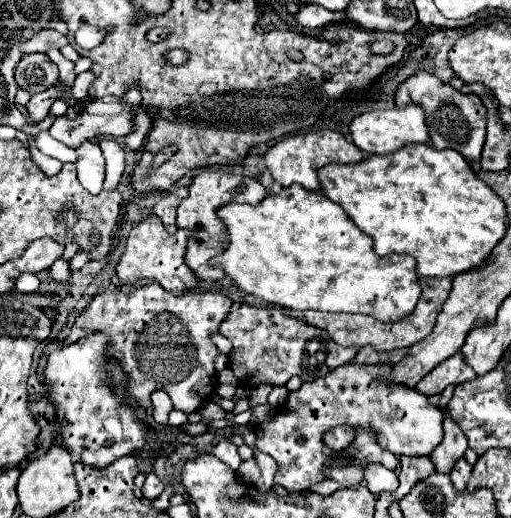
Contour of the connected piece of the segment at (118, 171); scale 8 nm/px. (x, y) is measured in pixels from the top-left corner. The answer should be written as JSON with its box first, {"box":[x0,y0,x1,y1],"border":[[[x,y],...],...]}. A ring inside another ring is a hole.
{"box":[100,138,124,190],"border":[[[100,138],[100,148],[106,158],[106,180],[104,190],[116,190],[124,170],[124,150],[112,138]]]}

